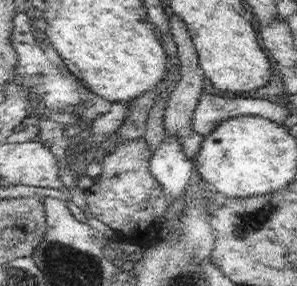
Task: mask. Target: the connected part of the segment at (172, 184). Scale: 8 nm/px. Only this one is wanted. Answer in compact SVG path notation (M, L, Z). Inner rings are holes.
M165 136L159 148L152 153L149 164L151 174L171 201L183 197L195 177L193 162L183 154L181 142L175 136Z

